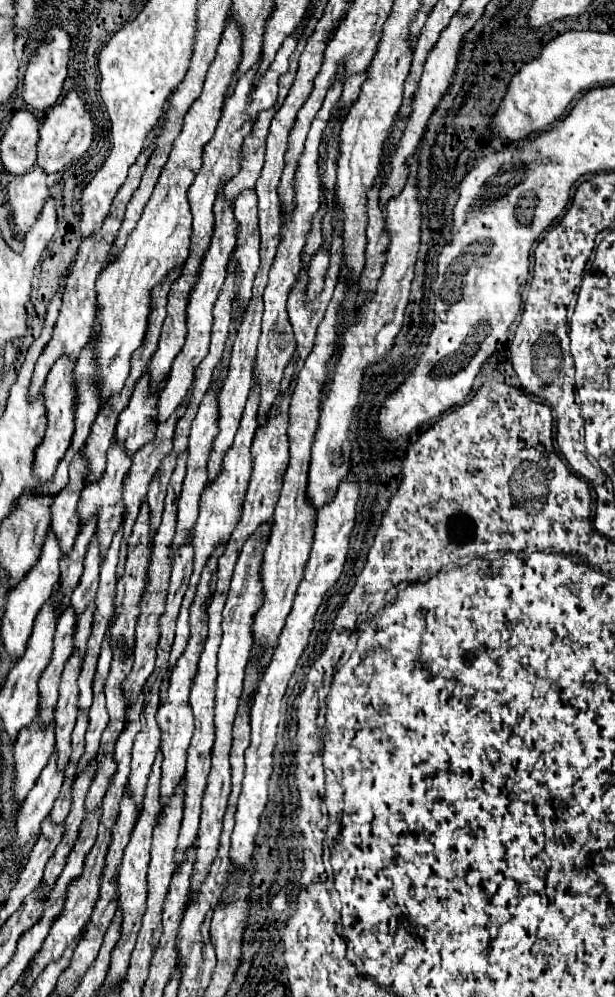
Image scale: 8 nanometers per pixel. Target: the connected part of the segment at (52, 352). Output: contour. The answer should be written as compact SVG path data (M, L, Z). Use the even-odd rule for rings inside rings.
M153 147L145 149L139 159L135 161L135 165L129 169L129 177L127 181L123 183L123 187L119 189L113 205L111 205L111 211L101 227L101 231L97 231L97 235L91 235L89 239L85 239L81 245L79 245L79 251L77 251L77 259L73 261L73 271L65 283L65 291L63 291L63 307L59 311L59 319L55 323L55 329L53 329L53 337L51 341L45 345L37 365L35 365L35 373L33 373L33 381L31 381L31 389L29 389L29 395L35 397L41 393L43 389L43 383L45 383L45 375L51 371L53 363L63 357L63 355L69 355L71 359L77 359L77 355L81 353L81 349L87 345L89 341L89 335L91 335L91 327L93 327L93 319L95 319L95 311L97 311L97 293L95 293L95 281L97 281L97 275L105 269L105 265L113 259L111 255L111 247L115 243L115 237L117 237L117 231L121 227L121 221L123 221L123 215L125 215L125 207L129 203L129 199L133 197L133 191L139 187L141 183L141 175L145 171L145 163L149 161L149 155L153 155Z

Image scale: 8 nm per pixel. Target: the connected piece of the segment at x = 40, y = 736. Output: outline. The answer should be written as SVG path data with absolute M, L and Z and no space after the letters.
M35 717L29 727L23 727L15 741L15 801L21 803L33 789L49 755L53 753L53 723L43 723Z

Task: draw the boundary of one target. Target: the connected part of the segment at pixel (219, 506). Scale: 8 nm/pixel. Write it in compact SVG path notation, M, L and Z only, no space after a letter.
M257 387L251 389L245 411L243 411L243 419L239 425L239 431L235 435L233 445L229 447L229 451L225 453L223 465L221 465L221 473L217 475L217 479L213 479L203 495L201 495L201 509L199 509L199 517L197 523L193 527L193 549L195 549L195 567L193 567L193 575L189 581L189 589L183 597L183 605L181 605L181 613L177 619L177 635L175 635L175 643L171 649L171 665L181 657L181 653L187 647L187 639L189 639L189 607L195 599L195 591L197 591L197 583L201 577L201 571L209 559L209 555L213 553L213 549L221 543L225 543L229 539L229 535L233 533L233 527L237 525L237 519L241 517L241 501L245 495L245 487L249 487L249 475L253 469L253 457L251 457L251 441L257 429L257 399L261 397L261 393L257 391Z

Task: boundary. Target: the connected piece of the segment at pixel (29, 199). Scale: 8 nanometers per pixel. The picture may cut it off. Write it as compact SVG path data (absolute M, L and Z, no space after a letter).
M33 165L27 173L11 177L7 193L13 207L13 227L19 233L27 233L35 225L43 203L49 197L47 175L41 171L41 167Z

